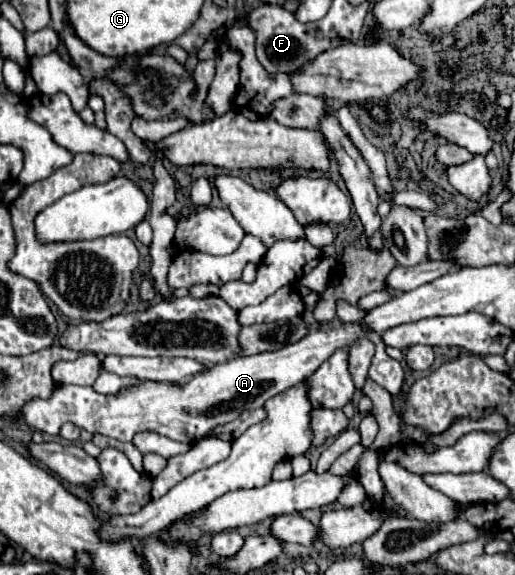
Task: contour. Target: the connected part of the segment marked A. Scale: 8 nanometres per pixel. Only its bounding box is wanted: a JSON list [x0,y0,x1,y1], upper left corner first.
[23,325,365,445]

